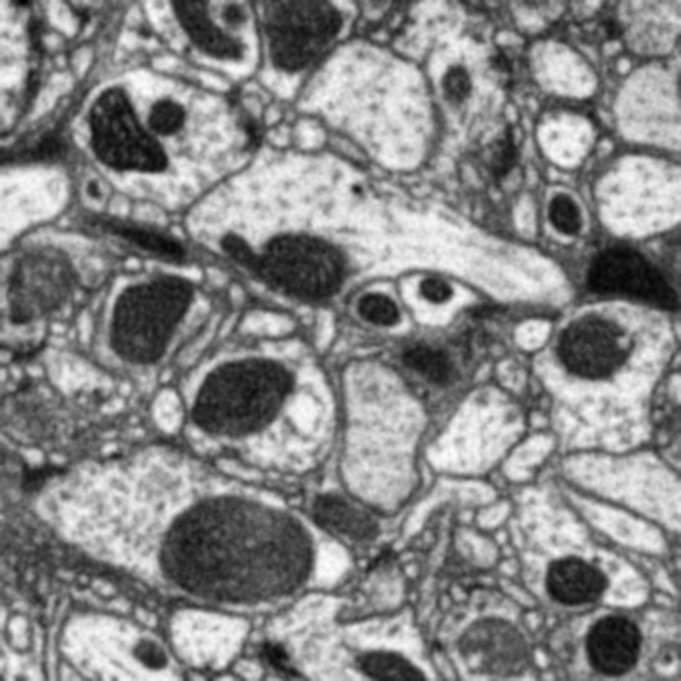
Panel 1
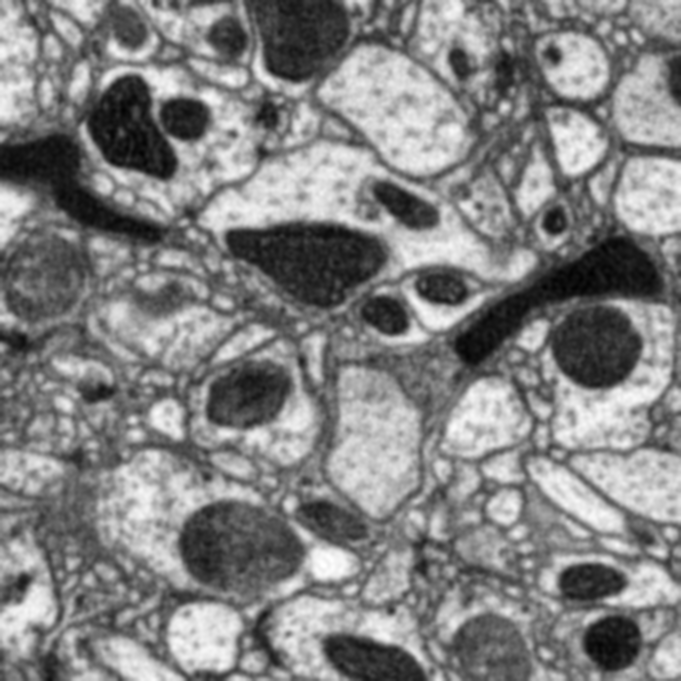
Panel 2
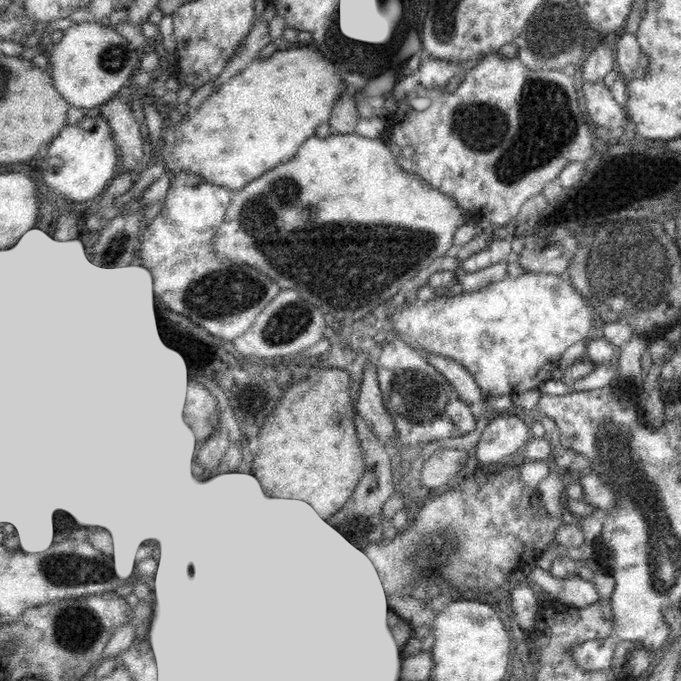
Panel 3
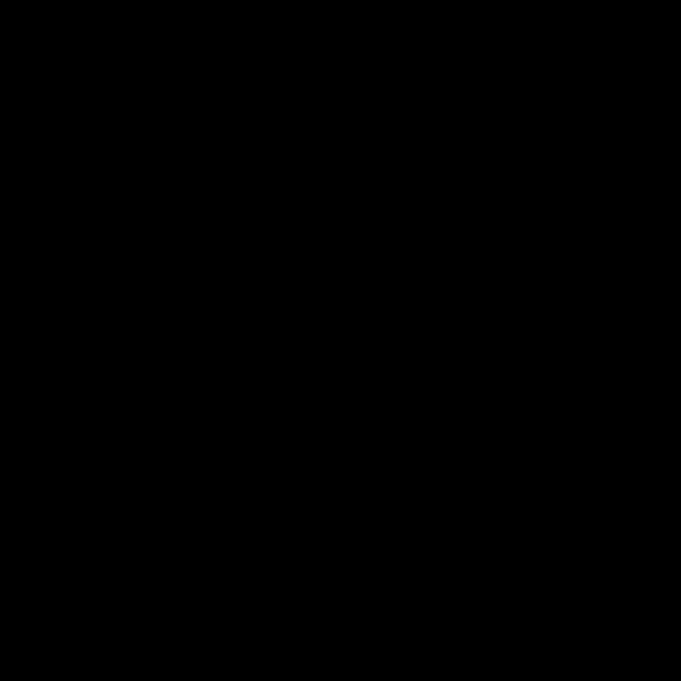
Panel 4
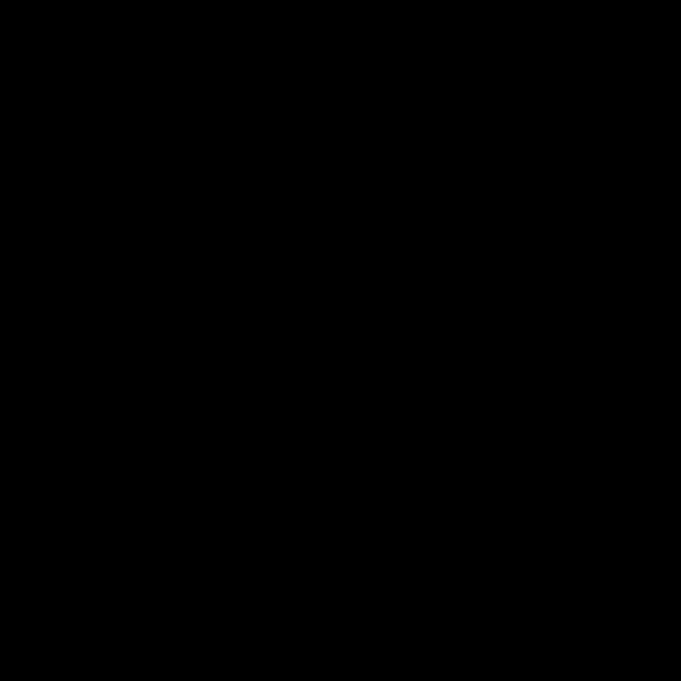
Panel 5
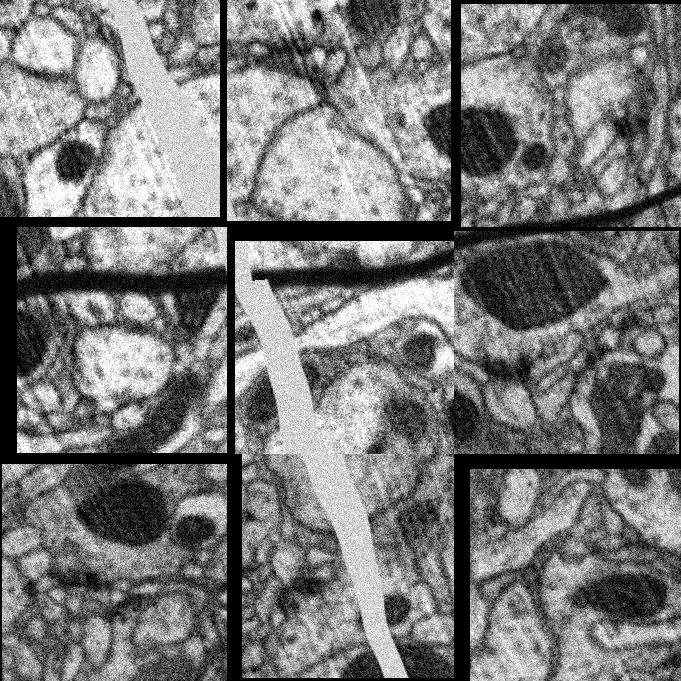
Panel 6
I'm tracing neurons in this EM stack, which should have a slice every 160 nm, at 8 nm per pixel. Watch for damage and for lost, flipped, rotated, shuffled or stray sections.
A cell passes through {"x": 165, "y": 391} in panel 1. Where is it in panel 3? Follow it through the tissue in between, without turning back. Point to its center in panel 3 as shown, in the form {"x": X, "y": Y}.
{"x": 506, "y": 434}

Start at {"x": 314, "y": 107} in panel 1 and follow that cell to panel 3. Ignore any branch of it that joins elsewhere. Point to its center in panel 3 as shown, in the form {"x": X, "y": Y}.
{"x": 258, "y": 120}

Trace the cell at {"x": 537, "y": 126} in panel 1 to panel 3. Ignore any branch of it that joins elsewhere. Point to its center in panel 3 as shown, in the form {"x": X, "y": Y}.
{"x": 80, "y": 164}

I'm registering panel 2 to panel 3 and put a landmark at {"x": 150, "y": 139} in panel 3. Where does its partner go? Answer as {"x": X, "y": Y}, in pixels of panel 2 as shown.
{"x": 524, "y": 134}

